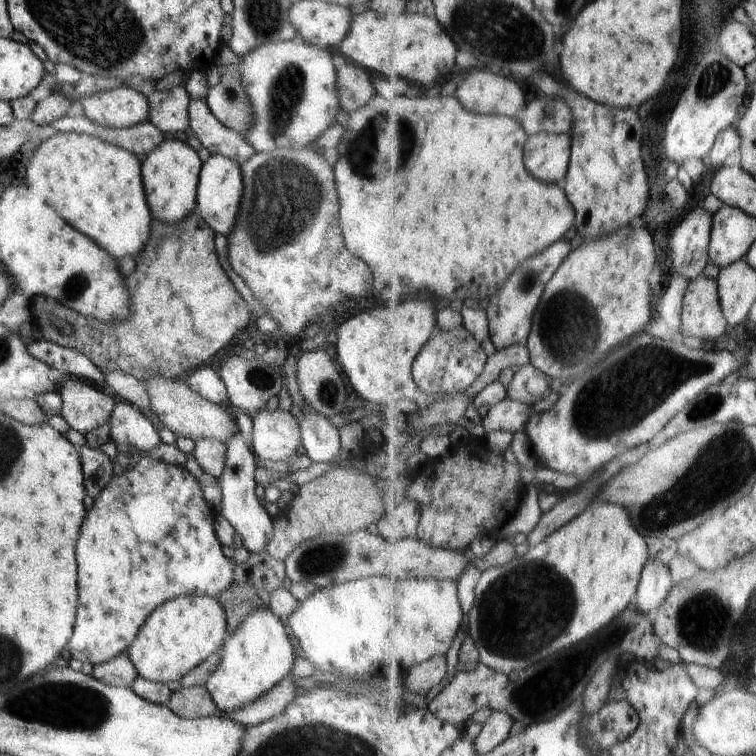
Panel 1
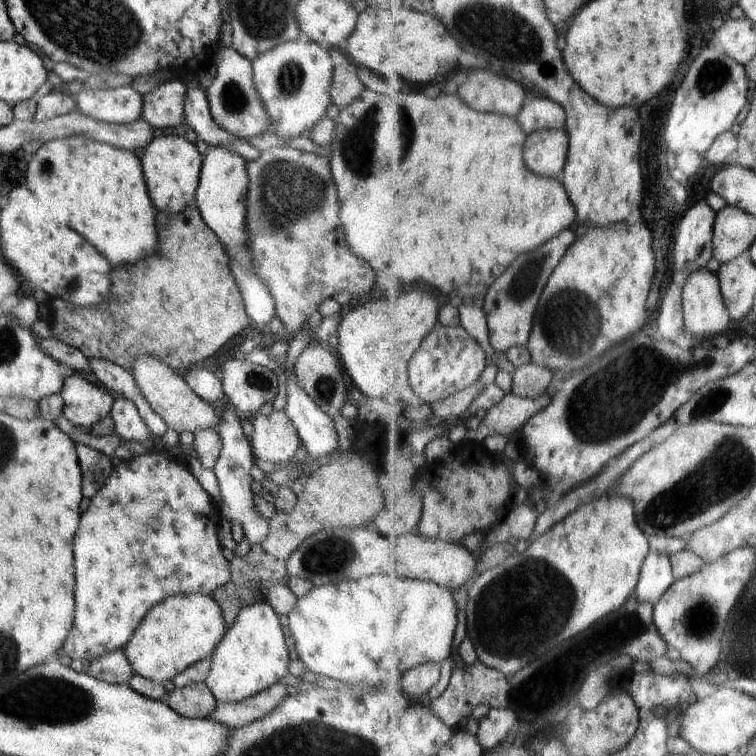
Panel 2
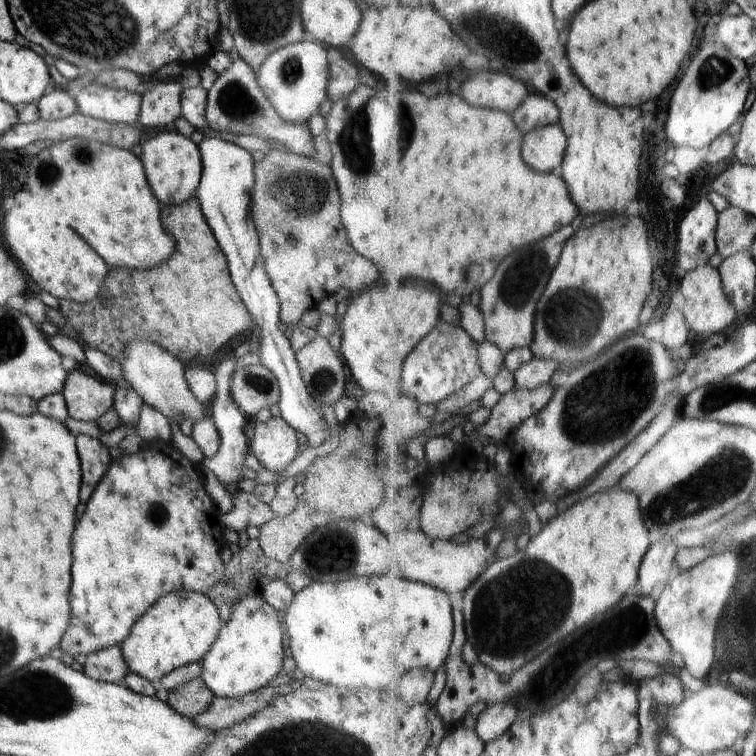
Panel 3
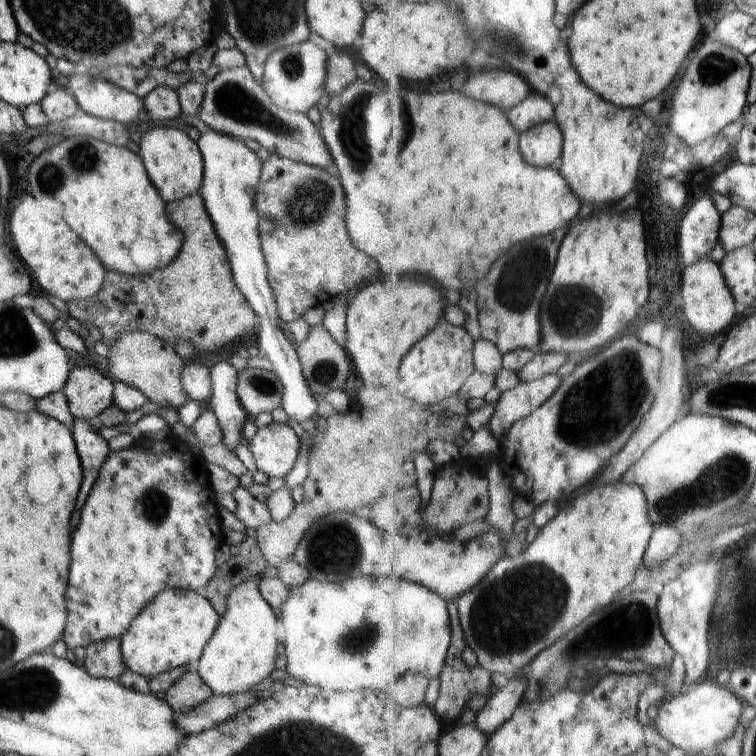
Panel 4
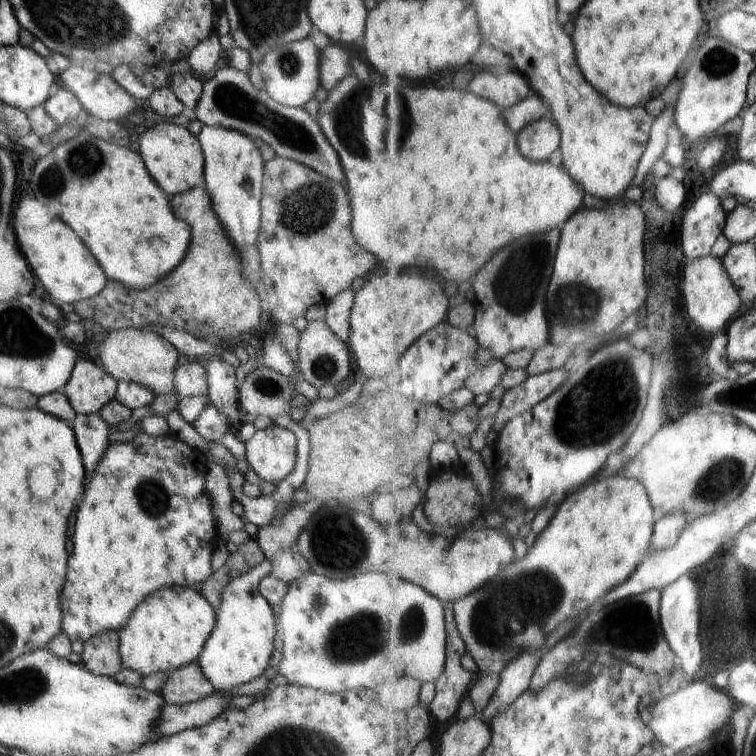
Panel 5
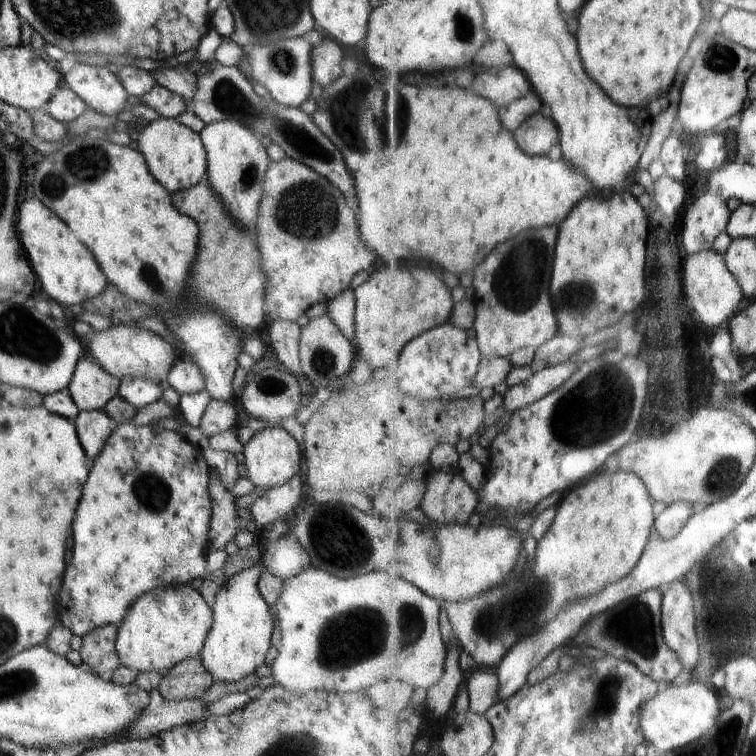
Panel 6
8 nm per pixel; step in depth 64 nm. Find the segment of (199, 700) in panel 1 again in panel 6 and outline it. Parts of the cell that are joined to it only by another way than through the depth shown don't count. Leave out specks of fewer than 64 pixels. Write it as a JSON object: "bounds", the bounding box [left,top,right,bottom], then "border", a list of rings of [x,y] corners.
{"bounds":[157,657,214,701],"border":[[[194,657],[167,671],[157,689],[169,701],[192,700],[201,699],[213,683],[214,679],[201,659]]]}

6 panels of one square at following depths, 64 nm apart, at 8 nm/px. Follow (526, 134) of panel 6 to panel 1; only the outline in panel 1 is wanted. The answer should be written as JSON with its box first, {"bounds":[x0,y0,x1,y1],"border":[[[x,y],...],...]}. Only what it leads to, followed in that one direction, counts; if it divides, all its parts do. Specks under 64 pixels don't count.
{"bounds":[526,133,573,186],"border":[[[540,133],[530,135],[526,145],[526,164],[530,172],[548,182],[564,186],[572,164],[573,135]]]}

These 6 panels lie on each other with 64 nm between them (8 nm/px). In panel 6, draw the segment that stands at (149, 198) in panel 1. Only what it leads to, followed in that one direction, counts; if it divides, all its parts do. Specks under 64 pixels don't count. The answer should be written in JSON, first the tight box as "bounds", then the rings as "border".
{"bounds":[138,117,207,193],"border":[[[160,117],[150,122],[138,138],[138,149],[148,171],[168,193],[197,186],[207,174],[207,155],[200,134],[187,128],[177,119]]]}

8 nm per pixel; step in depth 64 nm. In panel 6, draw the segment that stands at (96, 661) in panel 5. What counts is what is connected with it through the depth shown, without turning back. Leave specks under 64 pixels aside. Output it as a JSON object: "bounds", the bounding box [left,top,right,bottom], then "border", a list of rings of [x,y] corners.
{"bounds":[79,626,121,677],"border":[[[102,626],[91,630],[84,638],[79,650],[80,658],[86,662],[96,674],[109,677],[121,665],[116,650],[118,626]]]}

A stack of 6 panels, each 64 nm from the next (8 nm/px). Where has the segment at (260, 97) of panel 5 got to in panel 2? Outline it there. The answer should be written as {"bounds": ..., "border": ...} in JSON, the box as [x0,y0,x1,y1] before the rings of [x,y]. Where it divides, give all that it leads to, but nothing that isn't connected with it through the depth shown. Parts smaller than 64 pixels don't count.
{"bounds":[207,47,272,138],"border":[[[232,47],[217,49],[217,76],[207,89],[207,101],[214,122],[222,126],[222,130],[228,130],[232,136],[238,138],[251,138],[260,136],[262,132],[268,132],[272,122],[262,104],[262,98],[254,90],[252,82],[252,67],[250,61],[240,56]]]}

